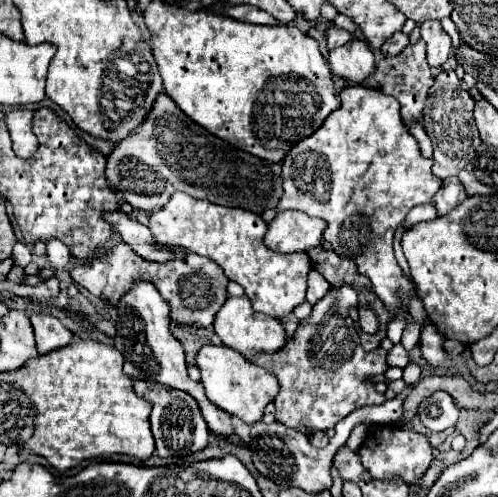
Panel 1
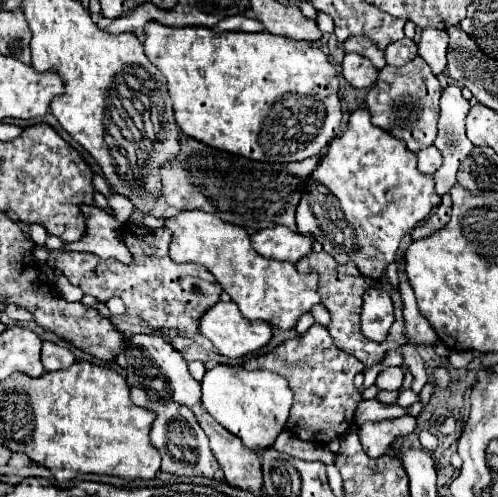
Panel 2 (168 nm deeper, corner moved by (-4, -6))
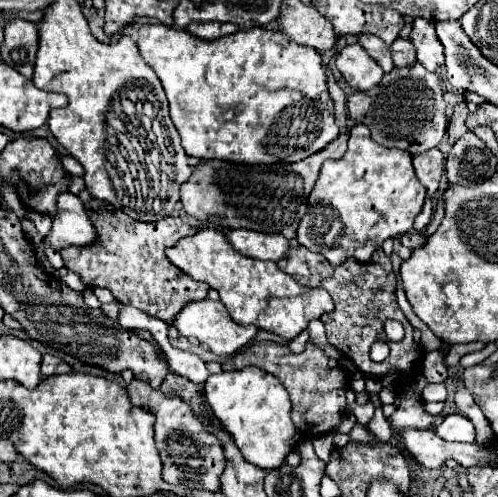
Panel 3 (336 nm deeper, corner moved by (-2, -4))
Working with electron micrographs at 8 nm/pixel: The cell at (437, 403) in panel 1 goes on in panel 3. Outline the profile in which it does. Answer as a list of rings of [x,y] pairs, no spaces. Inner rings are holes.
[[[451,412],[443,418],[441,424],[435,426],[435,432],[449,442],[469,442],[475,444],[475,428],[469,418],[461,416],[459,412]]]

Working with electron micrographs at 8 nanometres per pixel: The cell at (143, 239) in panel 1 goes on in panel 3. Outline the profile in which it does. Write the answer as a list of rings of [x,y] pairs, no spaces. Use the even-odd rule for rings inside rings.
[[[59,194],[59,214],[53,220],[53,234],[49,234],[49,244],[63,250],[67,246],[87,246],[95,242],[95,228],[89,222],[83,202],[71,194]]]

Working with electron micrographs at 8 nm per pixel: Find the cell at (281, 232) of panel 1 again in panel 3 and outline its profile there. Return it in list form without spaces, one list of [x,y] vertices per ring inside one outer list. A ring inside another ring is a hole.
[[[231,230],[225,236],[227,236],[227,242],[231,242],[231,246],[239,254],[257,258],[257,260],[279,262],[289,250],[287,238],[279,234],[261,234],[253,230]]]

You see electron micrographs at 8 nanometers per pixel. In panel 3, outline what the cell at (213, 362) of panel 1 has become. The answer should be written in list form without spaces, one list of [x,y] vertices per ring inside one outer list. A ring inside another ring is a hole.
[[[257,366],[211,374],[205,382],[205,400],[213,414],[221,420],[223,428],[231,434],[247,462],[263,470],[275,470],[283,466],[287,454],[297,448],[299,434],[289,418],[289,394],[273,374],[267,374]]]

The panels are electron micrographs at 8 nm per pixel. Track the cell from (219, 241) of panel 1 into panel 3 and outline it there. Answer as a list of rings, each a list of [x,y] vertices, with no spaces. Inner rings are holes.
[[[199,230],[195,236],[179,240],[175,248],[167,250],[167,258],[193,280],[207,282],[217,290],[235,324],[253,324],[285,338],[287,342],[299,336],[311,320],[333,310],[333,300],[327,290],[305,288],[281,272],[275,262],[255,260],[235,252],[223,232],[217,230]]]

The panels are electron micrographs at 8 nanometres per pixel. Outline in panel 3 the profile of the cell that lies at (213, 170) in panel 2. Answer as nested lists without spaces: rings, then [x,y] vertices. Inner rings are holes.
[[[341,126],[341,134],[319,154],[311,154],[295,164],[271,164],[271,166],[243,166],[223,160],[199,162],[189,182],[181,186],[181,202],[189,216],[199,222],[211,222],[223,228],[247,228],[265,234],[283,234],[287,240],[295,238],[297,226],[307,212],[307,198],[319,176],[325,160],[339,160],[347,150],[347,126]]]

